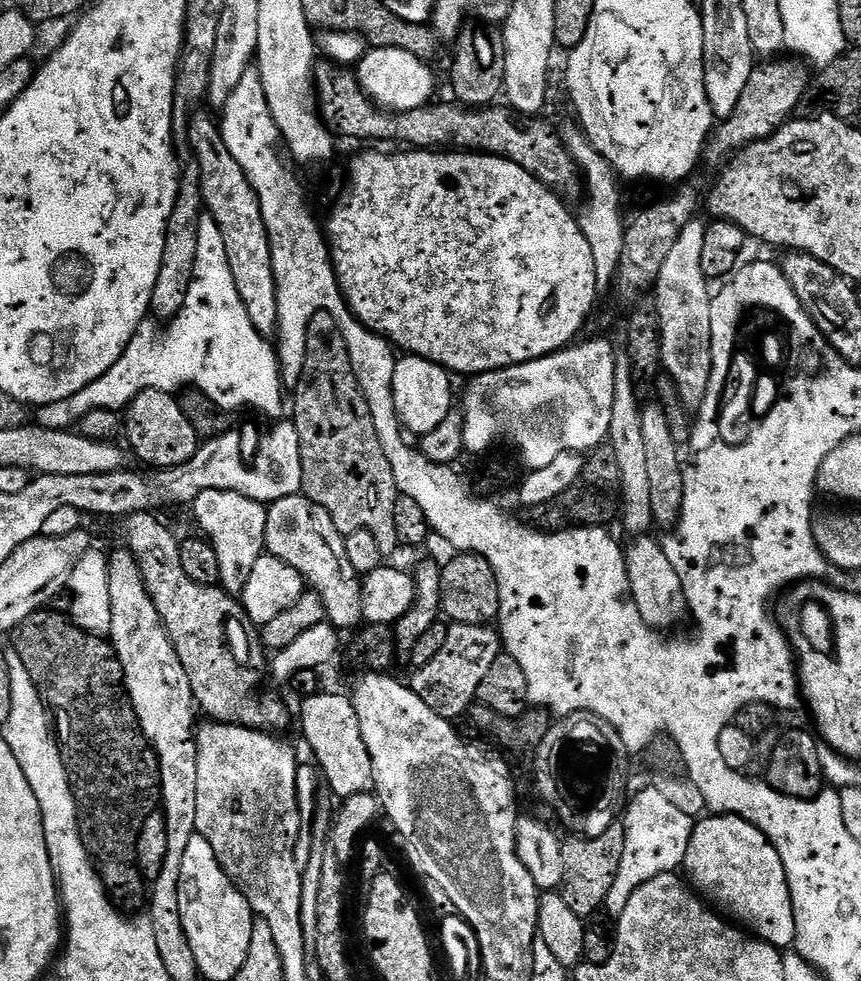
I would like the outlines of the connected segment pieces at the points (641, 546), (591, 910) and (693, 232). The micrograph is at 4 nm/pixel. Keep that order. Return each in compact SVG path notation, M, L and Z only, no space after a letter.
M651 535L637 536L626 548L628 566L628 590L632 600L638 606L638 614L653 630L672 628L688 612L684 600L684 587L676 573L676 566L671 555L664 553L664 548Z
M617 822L612 824L598 838L568 838L560 845L562 850L562 866L564 867L564 882L562 895L574 914L592 918L596 912L605 907L605 900L610 892L610 886L618 875L618 866L622 863L624 825Z
M694 218L682 230L678 242L670 249L670 255L662 266L662 274L658 274L654 297L656 305L654 311L660 321L660 345L662 346L662 368L667 379L676 385L678 394L684 407L689 410L698 410L706 398L706 390L710 386L711 374L711 330L710 306L713 293L708 290L710 282L702 274L702 242L704 241L705 221Z

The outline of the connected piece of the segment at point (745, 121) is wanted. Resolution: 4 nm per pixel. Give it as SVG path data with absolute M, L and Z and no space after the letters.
M778 58L773 62L763 63L766 65L762 68L753 67L750 82L746 82L746 90L742 90L742 98L738 98L738 106L734 108L734 114L728 116L715 129L706 148L707 159L727 161L733 154L749 145L756 144L760 140L767 140L793 119L795 112L792 111L799 106L800 99L808 92L807 70L809 69L799 59L784 59Z

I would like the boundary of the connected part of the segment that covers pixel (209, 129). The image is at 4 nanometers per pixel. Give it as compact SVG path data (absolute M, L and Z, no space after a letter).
M193 115L188 126L188 144L194 150L200 167L200 197L204 199L207 215L212 216L218 230L222 230L226 262L230 262L230 274L234 276L238 298L242 298L242 306L246 308L254 330L265 338L272 338L276 335L278 304L272 274L272 247L262 218L260 199L256 197L242 166L238 166L230 150L226 150L217 121L204 115Z

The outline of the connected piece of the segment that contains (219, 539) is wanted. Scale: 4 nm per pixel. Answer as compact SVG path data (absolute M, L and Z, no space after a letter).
M210 489L209 492L198 494L194 509L196 509L196 520L200 523L201 530L208 535L204 535L207 543L217 555L219 587L228 594L243 593L246 582L250 578L250 572L254 570L258 558L266 552L264 534L268 508L259 504L257 500L240 496L237 492Z

